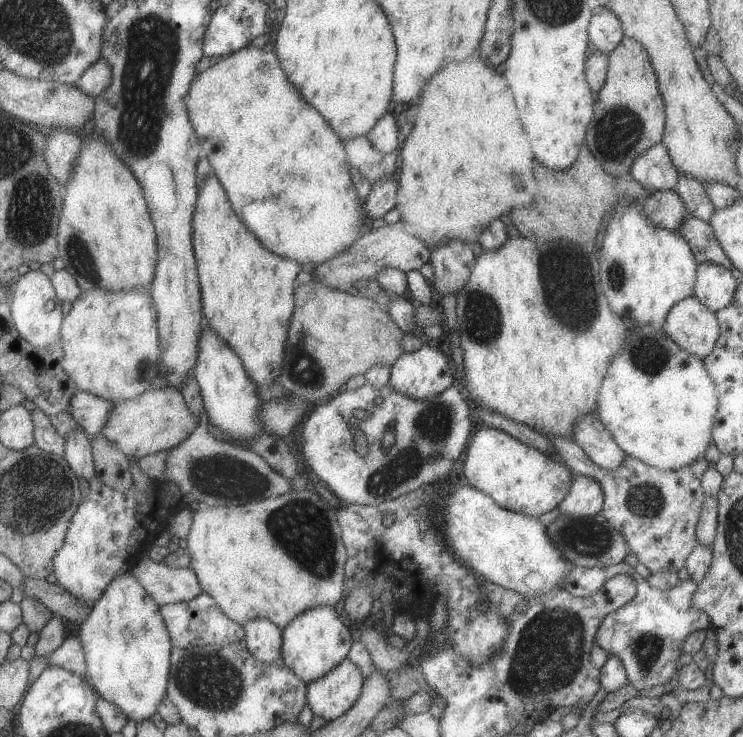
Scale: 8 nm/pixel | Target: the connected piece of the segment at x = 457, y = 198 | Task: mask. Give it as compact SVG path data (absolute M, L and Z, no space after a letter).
M476 52L472 54L470 58L462 60L462 62L452 62L448 64L446 68L442 68L440 72L436 72L432 76L432 80L428 82L428 88L426 92L420 96L418 100L418 118L416 118L416 124L414 124L414 130L412 134L406 138L404 142L404 148L400 158L400 168L398 168L398 189L396 197L396 208L400 212L400 222L405 222L410 226L418 228L420 231L415 233L426 246L428 250L436 250L438 246L446 244L446 242L460 242L460 244L466 244L470 250L474 250L477 243L480 244L480 232L490 226L490 222L498 216L502 216L504 212L510 214L515 209L520 209L520 206L528 206L536 194L536 180L534 180L534 170L532 170L532 162L534 162L534 154L532 154L532 148L530 148L530 140L528 140L528 134L526 130L522 128L522 122L520 122L520 115L516 104L514 104L514 96L512 96L512 90L508 88L508 82L504 80L504 76L500 72L496 72L492 66L488 66L484 62L484 58Z

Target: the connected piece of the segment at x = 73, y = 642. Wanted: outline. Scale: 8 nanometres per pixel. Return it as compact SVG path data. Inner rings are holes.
M66 636L64 642L50 654L43 656L48 666L60 666L76 675L86 678L88 674L84 650L79 637Z

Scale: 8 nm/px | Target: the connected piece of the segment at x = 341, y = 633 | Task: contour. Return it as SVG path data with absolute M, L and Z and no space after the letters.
M317 606L299 614L284 628L282 635L282 658L304 684L318 680L348 658L355 637L353 627L346 626L332 606Z

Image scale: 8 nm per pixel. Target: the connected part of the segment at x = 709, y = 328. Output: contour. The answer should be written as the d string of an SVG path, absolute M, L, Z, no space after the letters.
M695 296L672 306L663 329L680 348L702 360L714 350L720 336L716 313Z

